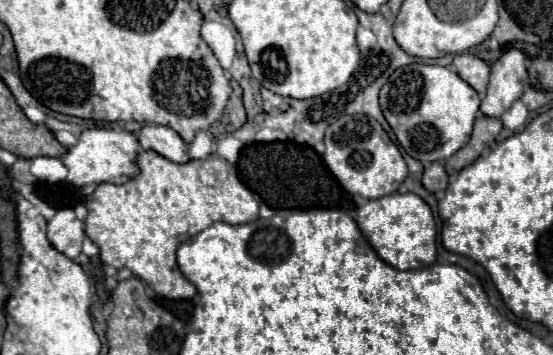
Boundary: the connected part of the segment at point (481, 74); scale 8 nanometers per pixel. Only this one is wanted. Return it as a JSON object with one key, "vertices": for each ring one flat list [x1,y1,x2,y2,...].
{"vertices":[[461,53,461,55,455,55,453,67,465,83,469,83,473,89,477,89,477,93,481,97,485,95,487,81,489,81,489,65,483,59,479,59,471,53]]}

